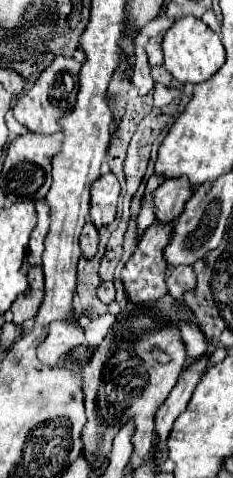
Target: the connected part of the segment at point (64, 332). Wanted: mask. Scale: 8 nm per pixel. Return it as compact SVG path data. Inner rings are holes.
M54 321L50 325L50 333L44 339L44 343L38 347L38 359L44 365L62 365L62 359L66 359L66 355L70 353L72 347L78 345L88 345L84 339L84 331L78 323L64 323L64 321Z

